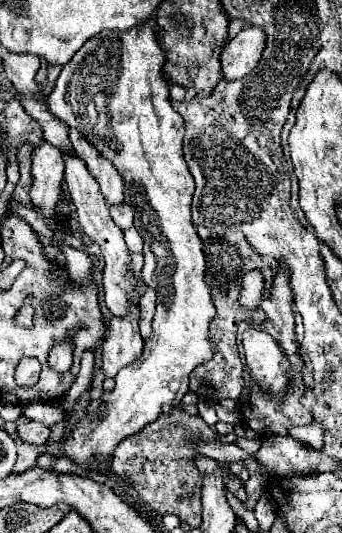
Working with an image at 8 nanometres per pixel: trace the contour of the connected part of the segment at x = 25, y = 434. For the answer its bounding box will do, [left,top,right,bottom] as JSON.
[18,421,52,445]

